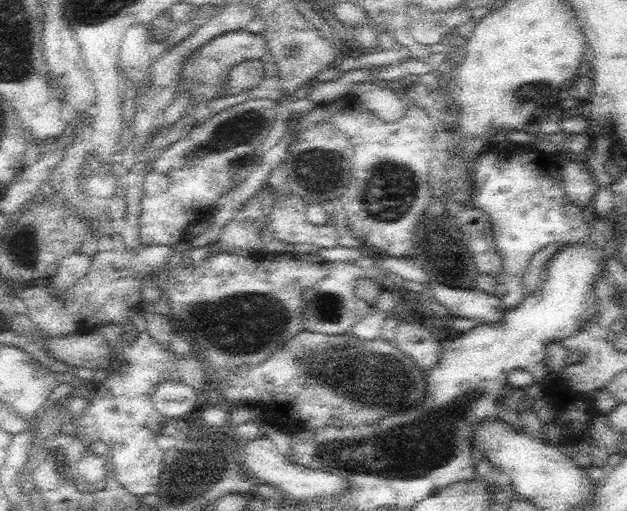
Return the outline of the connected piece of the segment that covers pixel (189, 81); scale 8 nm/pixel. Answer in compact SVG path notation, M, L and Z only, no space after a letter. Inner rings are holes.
M234 31L234 33L226 33L220 35L216 39L212 39L210 43L206 43L204 47L200 47L198 51L194 51L188 59L184 59L182 65L182 73L180 73L180 91L190 95L190 105L186 107L186 111L182 115L186 115L192 105L198 103L210 103L212 99L220 99L226 97L226 81L228 81L228 73L242 61L250 61L250 59L270 59L270 49L266 45L264 35L254 35L254 33L246 33L246 31Z

